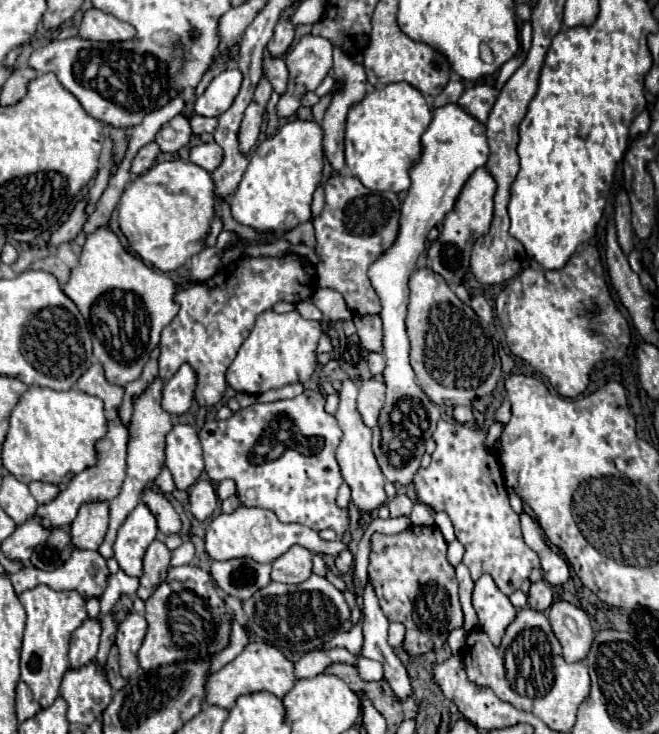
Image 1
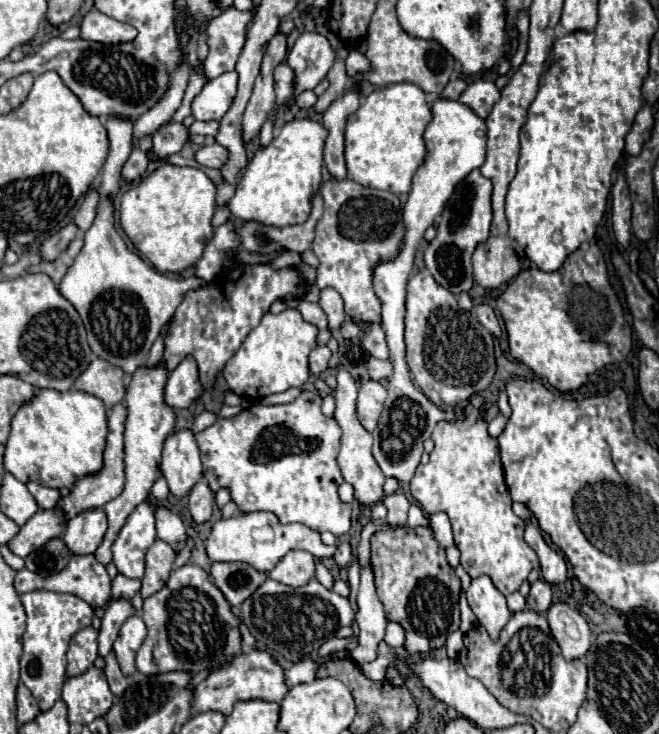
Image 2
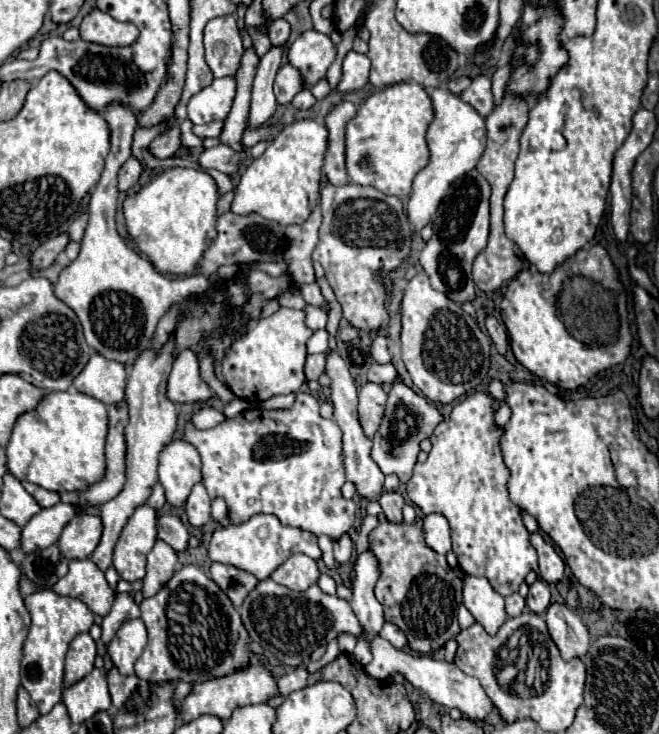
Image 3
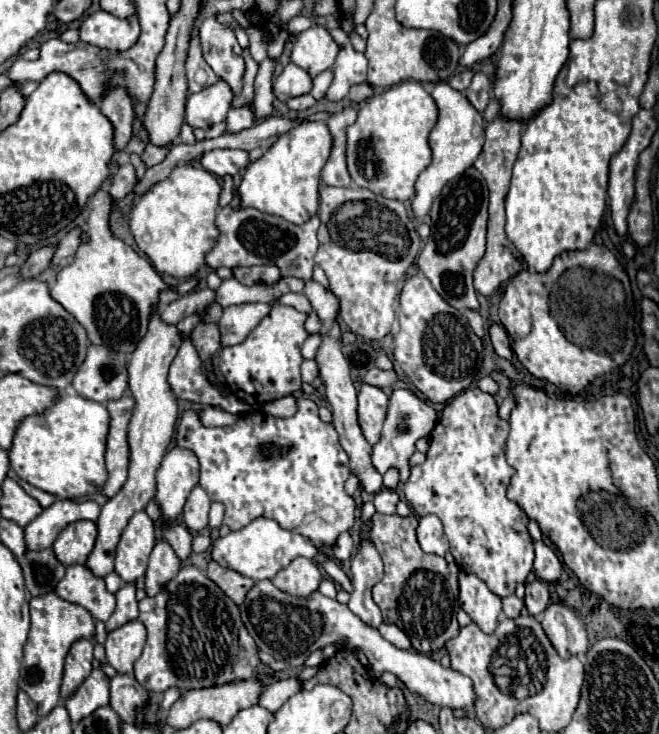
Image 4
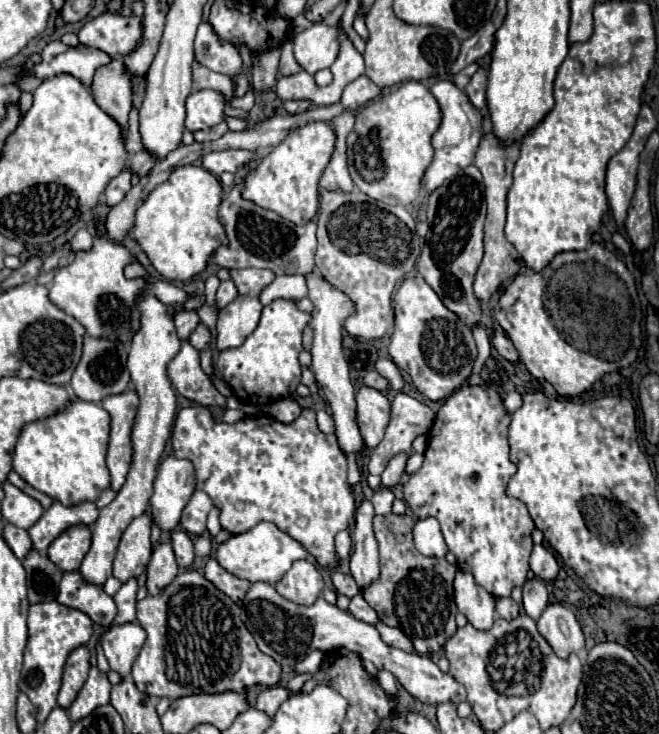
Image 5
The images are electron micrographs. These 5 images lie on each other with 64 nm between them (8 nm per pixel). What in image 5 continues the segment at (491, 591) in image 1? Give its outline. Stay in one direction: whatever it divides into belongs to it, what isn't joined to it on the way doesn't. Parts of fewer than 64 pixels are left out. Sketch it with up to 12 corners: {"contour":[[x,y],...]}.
{"contour":[[458,570],[454,602],[478,630],[494,624],[494,596]]}

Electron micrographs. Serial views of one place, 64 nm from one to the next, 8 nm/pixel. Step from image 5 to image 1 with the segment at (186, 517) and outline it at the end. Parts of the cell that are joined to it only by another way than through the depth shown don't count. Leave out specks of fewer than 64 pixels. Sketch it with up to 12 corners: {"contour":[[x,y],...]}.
{"contour":[[202,478],[190,488],[190,512],[208,520],[218,506],[216,488]]}

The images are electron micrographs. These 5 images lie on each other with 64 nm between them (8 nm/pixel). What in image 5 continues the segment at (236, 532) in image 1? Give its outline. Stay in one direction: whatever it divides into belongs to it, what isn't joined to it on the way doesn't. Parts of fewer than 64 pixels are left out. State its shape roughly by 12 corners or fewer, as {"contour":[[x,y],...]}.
{"contour":[[260,522],[216,550],[220,566],[272,586],[296,560],[298,540]]}

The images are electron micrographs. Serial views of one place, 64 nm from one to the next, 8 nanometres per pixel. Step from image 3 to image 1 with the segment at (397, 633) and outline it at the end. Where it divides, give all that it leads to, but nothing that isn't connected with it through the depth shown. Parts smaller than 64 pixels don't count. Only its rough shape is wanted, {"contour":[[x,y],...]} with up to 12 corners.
{"contour":[[390,622],[388,644],[392,648],[404,642],[404,624]]}

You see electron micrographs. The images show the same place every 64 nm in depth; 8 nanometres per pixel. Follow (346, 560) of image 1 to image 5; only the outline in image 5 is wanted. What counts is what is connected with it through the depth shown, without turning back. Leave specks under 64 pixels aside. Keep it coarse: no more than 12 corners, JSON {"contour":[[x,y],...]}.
{"contour":[[348,530],[336,534],[336,552],[348,558],[352,540]]}

